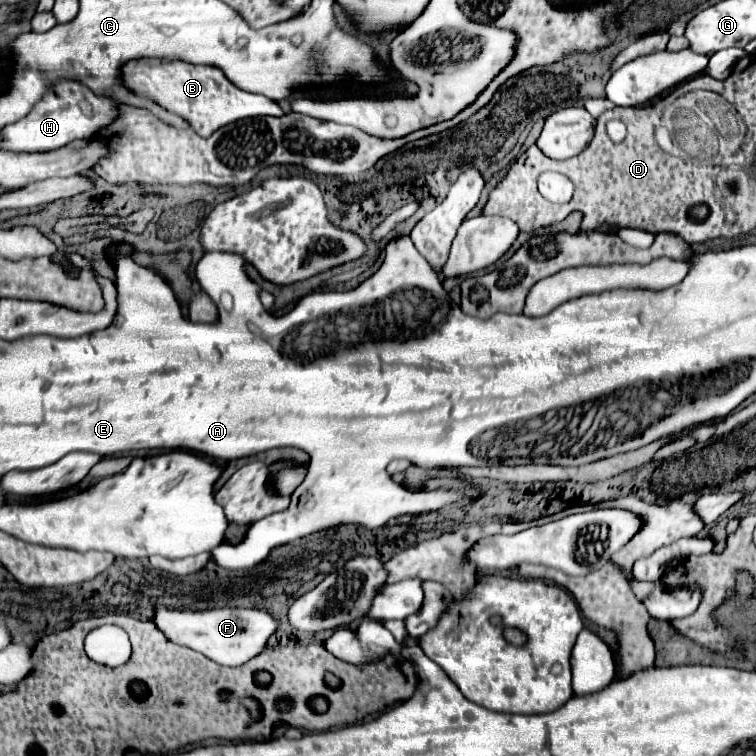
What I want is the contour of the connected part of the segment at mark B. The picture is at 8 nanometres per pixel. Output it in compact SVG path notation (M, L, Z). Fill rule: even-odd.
M138 58L138 60L128 60L122 66L122 84L142 96L154 100L158 106L164 110L184 118L200 136L210 136L218 128L250 118L250 116L282 116L282 108L262 96L262 94L252 94L246 90L240 90L234 86L220 68L216 66L196 66L184 60L162 60L162 58Z

